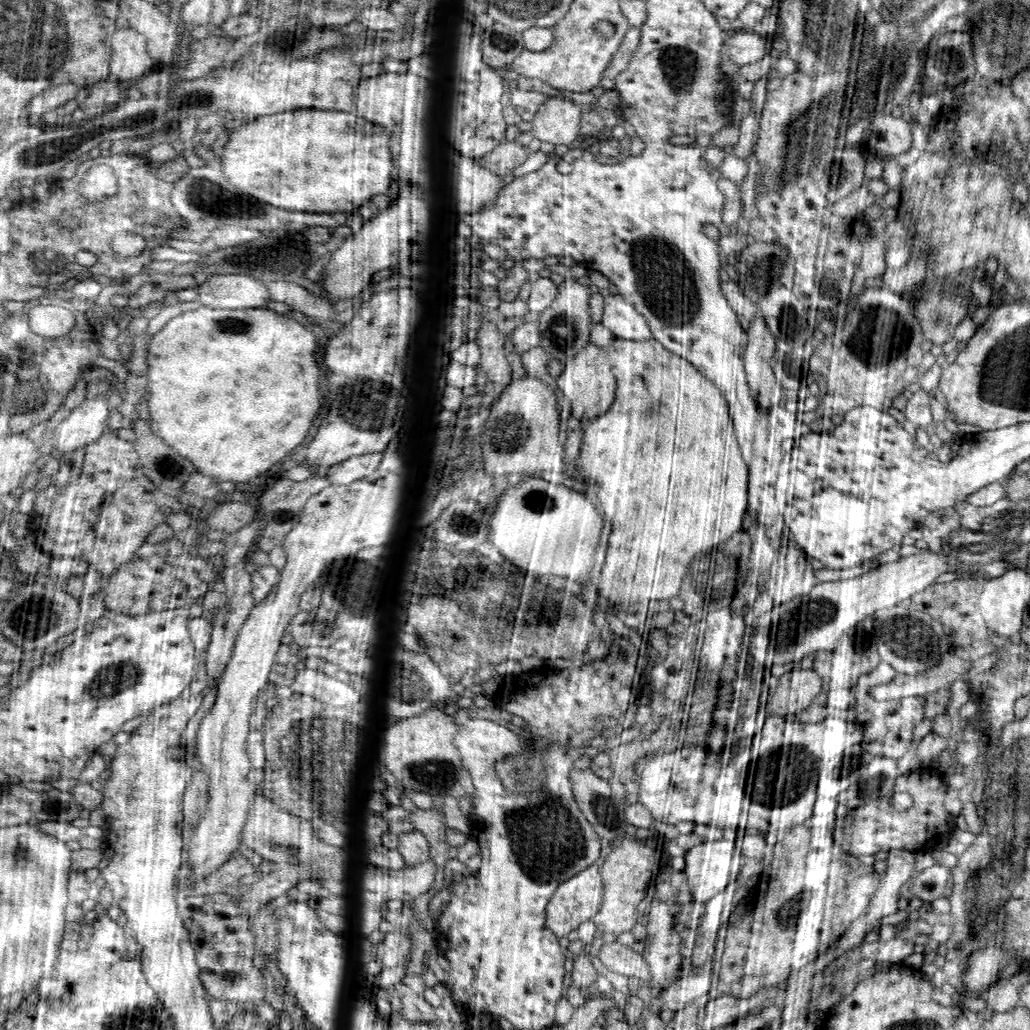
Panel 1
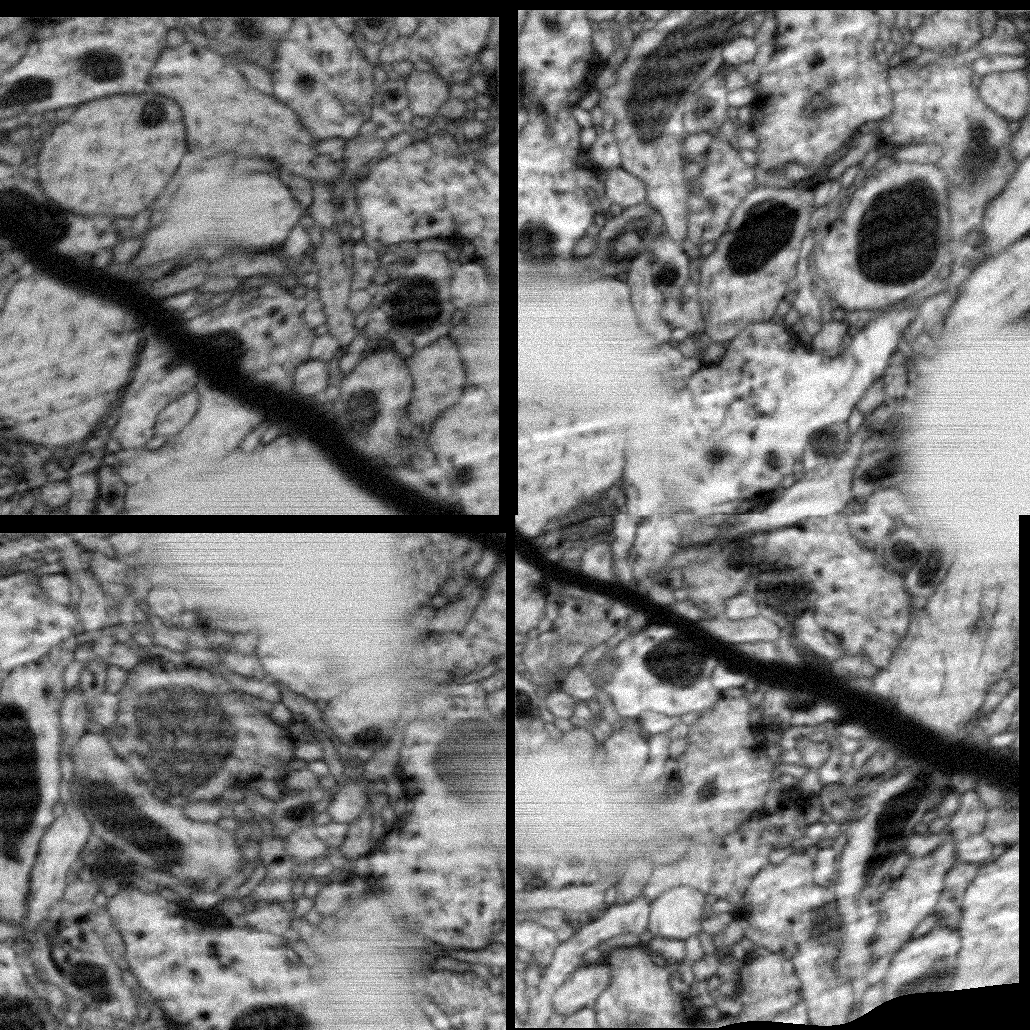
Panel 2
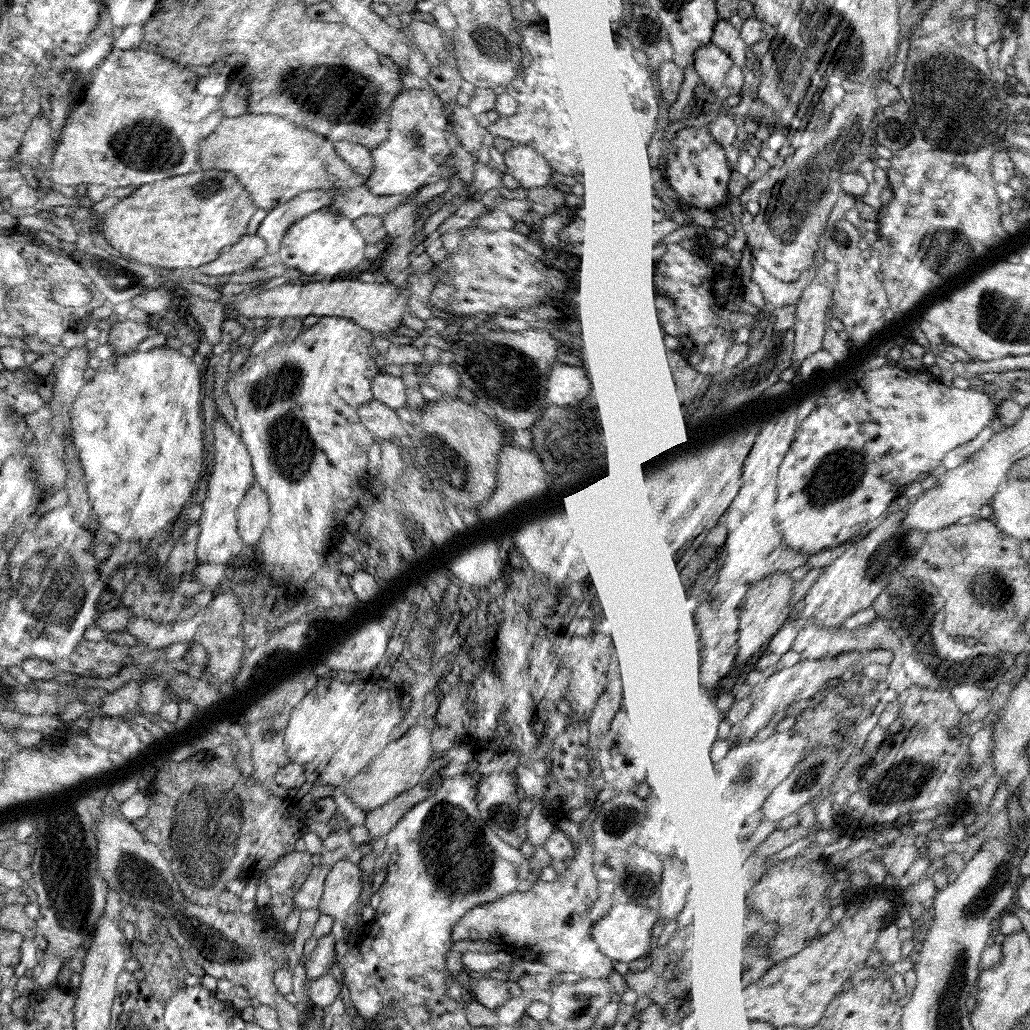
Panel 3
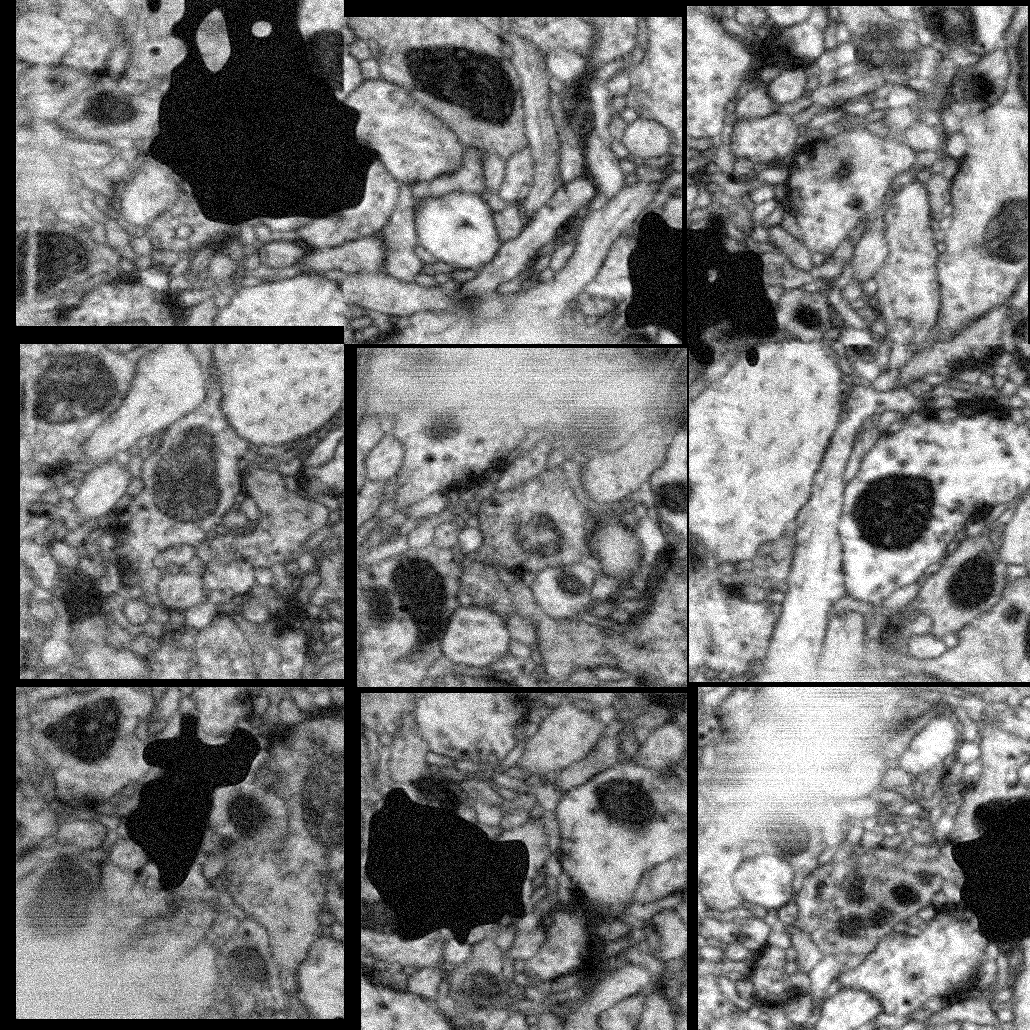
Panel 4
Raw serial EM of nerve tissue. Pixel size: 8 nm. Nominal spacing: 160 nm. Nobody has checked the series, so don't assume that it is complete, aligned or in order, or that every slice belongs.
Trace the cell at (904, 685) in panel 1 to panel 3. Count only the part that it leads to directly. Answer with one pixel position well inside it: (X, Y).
(774, 694)

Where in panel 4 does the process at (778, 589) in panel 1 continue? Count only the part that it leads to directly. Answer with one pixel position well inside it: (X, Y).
(842, 653)

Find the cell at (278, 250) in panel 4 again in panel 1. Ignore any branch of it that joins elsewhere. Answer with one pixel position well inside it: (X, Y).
(229, 292)

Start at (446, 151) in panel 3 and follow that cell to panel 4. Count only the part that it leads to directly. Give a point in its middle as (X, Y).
(521, 173)

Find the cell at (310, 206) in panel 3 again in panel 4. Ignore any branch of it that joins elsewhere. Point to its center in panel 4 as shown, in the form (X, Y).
(471, 178)

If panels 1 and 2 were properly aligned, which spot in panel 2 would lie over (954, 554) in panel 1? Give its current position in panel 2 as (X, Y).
(835, 488)

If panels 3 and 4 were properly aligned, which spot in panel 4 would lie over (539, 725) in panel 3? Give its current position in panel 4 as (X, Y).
(707, 692)

